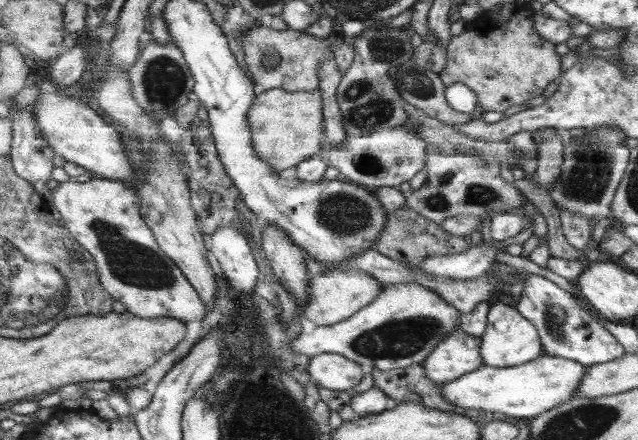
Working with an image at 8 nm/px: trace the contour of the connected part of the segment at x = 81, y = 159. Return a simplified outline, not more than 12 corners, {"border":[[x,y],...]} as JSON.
{"border":[[41,90],[43,140],[94,177],[137,183],[121,135],[93,109]]}

